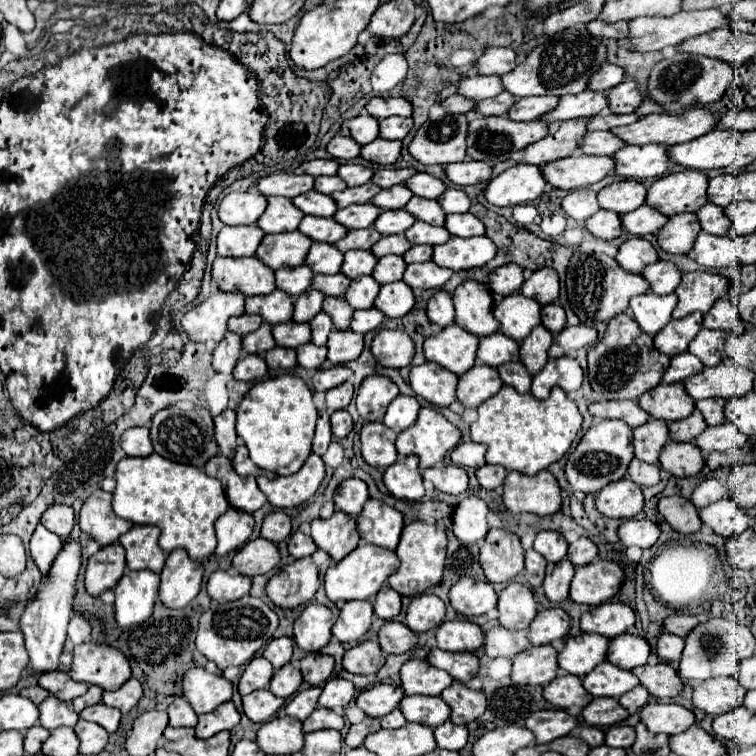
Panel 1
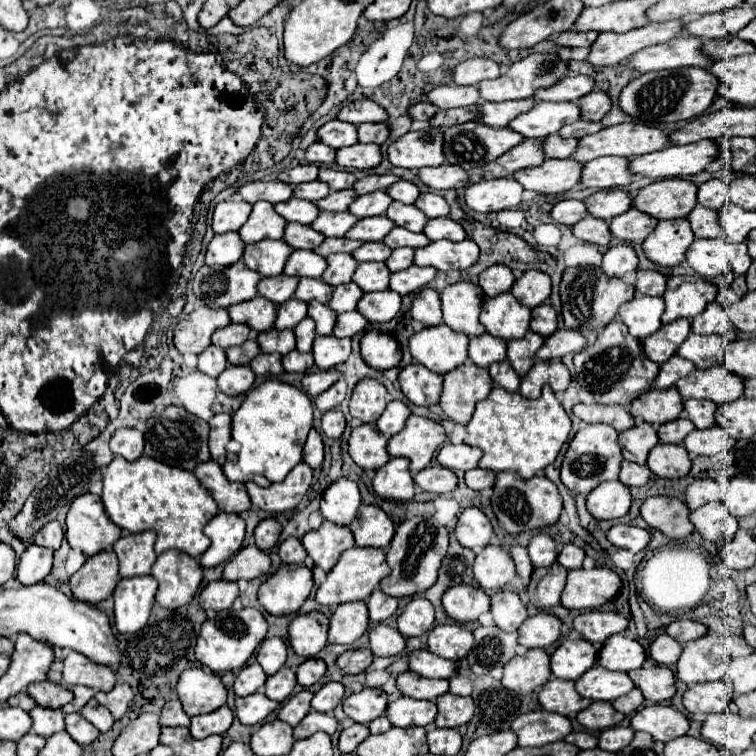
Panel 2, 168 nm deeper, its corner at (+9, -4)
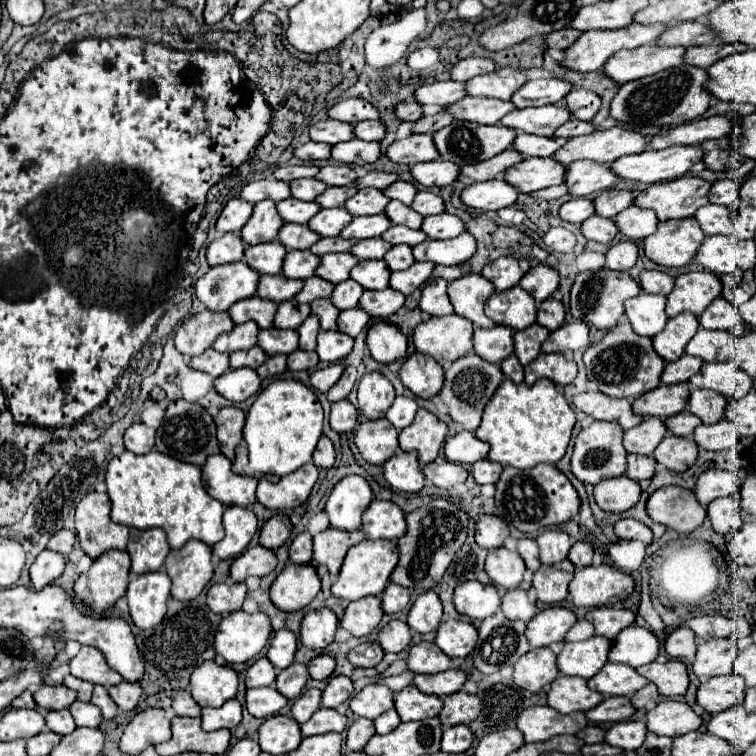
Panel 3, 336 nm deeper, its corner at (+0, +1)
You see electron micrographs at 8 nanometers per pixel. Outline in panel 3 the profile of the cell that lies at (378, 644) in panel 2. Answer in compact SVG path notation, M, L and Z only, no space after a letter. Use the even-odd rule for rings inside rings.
M399 619L389 621L379 631L379 643L381 643L383 651L387 651L387 653L399 653L399 651L403 651L409 645L409 641L411 641L409 625L399 621Z

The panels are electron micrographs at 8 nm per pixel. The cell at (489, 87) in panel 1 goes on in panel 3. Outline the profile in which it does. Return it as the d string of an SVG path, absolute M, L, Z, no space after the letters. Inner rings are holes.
M439 81L439 83L431 83L431 85L421 85L415 89L415 101L421 105L439 105L445 107L447 103L455 103L459 99L465 97L465 89L463 83L457 81Z

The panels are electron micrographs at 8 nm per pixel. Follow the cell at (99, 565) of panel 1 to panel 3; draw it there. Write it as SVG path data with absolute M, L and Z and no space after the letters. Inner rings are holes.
M107 551L75 581L75 597L95 613L113 607L127 591L129 565L131 559L125 551Z

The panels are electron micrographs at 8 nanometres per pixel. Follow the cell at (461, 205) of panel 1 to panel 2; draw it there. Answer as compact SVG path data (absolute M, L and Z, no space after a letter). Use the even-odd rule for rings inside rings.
M434 192L420 194L418 200L414 202L414 206L420 208L428 218L440 218L440 216L448 216L450 214L448 202L440 194L434 194Z

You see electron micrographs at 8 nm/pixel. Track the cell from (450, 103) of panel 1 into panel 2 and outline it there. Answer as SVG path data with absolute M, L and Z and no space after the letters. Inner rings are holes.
M418 102L410 108L410 116L414 120L430 120L434 114L438 112L436 104L428 104L428 102Z

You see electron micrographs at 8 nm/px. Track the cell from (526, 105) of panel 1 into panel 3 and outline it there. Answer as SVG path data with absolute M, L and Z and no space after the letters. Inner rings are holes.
M465 97L443 109L461 121L473 121L473 123L481 123L481 125L497 125L499 119L503 115L507 115L509 111L513 111L515 107L509 105L507 101L497 101L497 99Z

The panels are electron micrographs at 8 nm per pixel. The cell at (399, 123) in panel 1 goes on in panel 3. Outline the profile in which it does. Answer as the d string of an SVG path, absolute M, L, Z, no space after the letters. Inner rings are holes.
M361 121L353 127L353 133L363 141L381 141L385 137L385 127L381 121Z

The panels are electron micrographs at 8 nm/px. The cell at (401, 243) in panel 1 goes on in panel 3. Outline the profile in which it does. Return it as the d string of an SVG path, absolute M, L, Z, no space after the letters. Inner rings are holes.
M375 237L375 239L369 239L369 241L357 241L353 247L351 247L351 255L355 255L359 261L363 259L383 259L383 255L391 249L389 243L385 243L383 239Z

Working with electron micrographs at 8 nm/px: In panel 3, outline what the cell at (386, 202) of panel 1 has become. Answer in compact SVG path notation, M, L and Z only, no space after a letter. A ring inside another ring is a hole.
M359 189L357 195L347 199L343 207L353 217L357 217L357 215L377 215L377 213L383 213L387 203L389 203L389 199L381 191L377 191L377 189Z

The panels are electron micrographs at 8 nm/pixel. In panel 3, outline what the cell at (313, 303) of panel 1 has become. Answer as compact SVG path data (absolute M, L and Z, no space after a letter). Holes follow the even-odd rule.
M295 299L279 303L273 327L277 327L277 329L297 329L303 323L303 319L309 317L309 313L311 313L309 305L301 305Z

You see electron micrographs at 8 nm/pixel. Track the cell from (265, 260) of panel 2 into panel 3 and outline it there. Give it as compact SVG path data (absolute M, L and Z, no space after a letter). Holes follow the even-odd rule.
M269 241L261 245L247 247L245 261L249 267L253 267L261 275L279 275L285 259L285 247L281 247L279 241Z

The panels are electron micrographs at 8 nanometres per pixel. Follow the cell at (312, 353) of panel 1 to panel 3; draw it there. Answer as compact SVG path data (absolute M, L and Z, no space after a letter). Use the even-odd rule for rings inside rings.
M297 349L291 355L287 355L287 369L289 371L311 371L317 363L319 363L319 359L317 359L315 351Z

